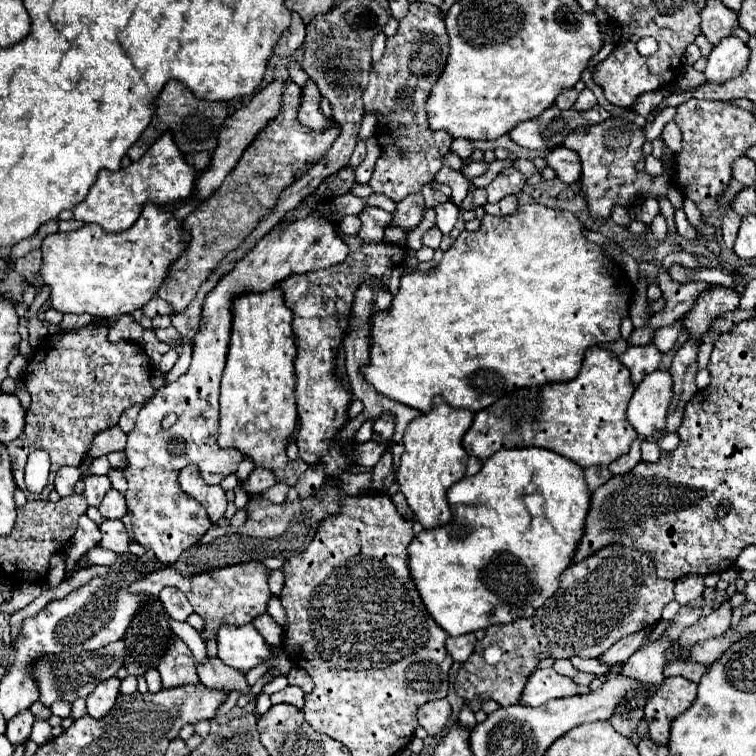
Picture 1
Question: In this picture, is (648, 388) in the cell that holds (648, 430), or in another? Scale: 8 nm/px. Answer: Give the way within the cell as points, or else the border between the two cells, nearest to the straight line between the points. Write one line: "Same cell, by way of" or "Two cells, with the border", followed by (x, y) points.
Same cell, by way of (648, 421)

